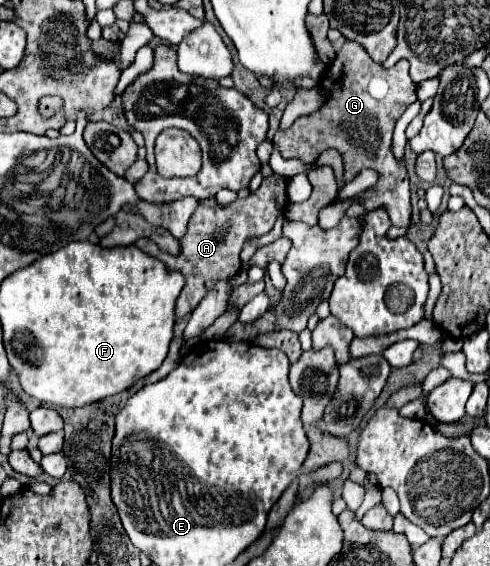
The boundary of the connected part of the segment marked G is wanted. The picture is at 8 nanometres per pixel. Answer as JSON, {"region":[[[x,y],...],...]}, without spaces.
{"region":[[[346,40],[334,62],[328,64],[320,86],[326,92],[326,102],[308,116],[300,116],[288,130],[278,130],[274,142],[278,144],[282,158],[298,158],[306,164],[314,164],[318,156],[334,148],[344,160],[344,182],[348,184],[360,170],[378,170],[378,182],[358,196],[358,202],[372,210],[384,208],[394,226],[408,228],[412,224],[410,208],[410,184],[404,160],[396,160],[392,154],[392,130],[402,112],[416,102],[416,84],[408,74],[408,62],[400,60],[390,70],[372,62],[360,44]]]}

